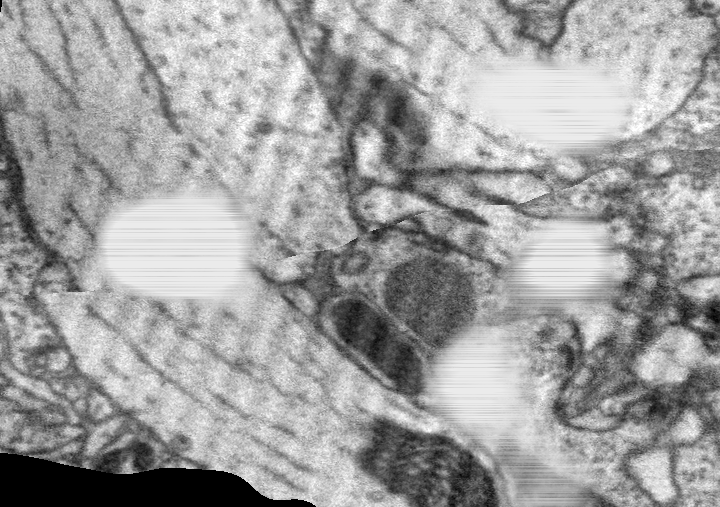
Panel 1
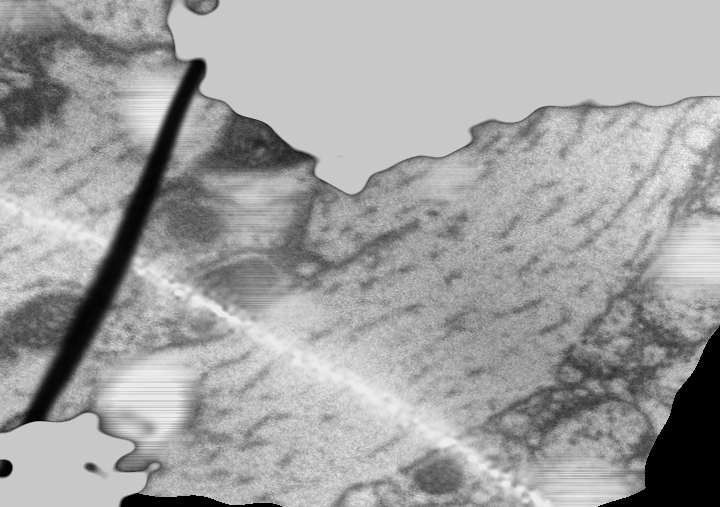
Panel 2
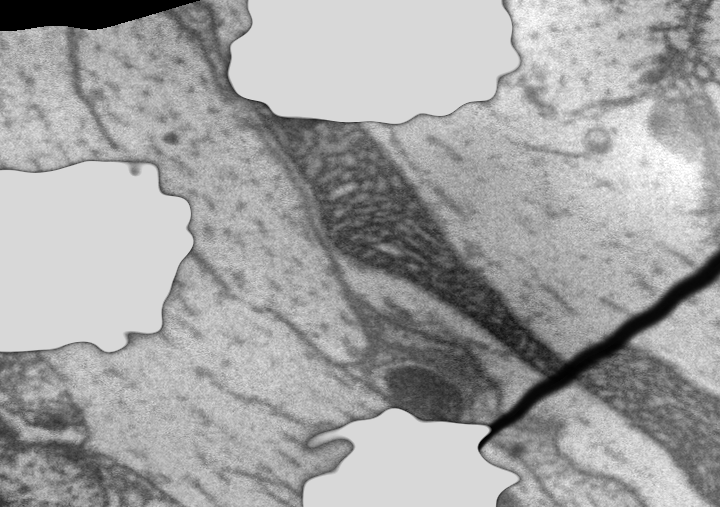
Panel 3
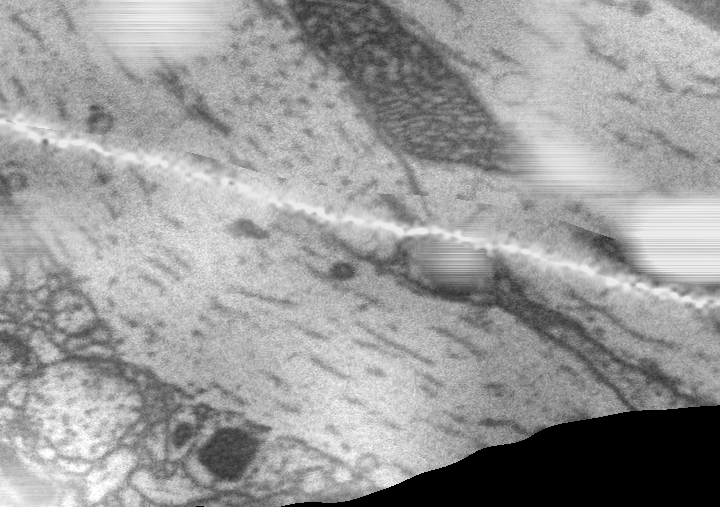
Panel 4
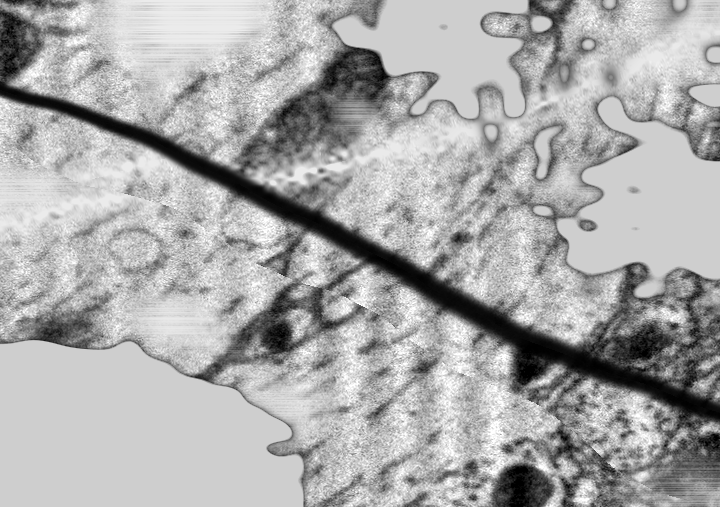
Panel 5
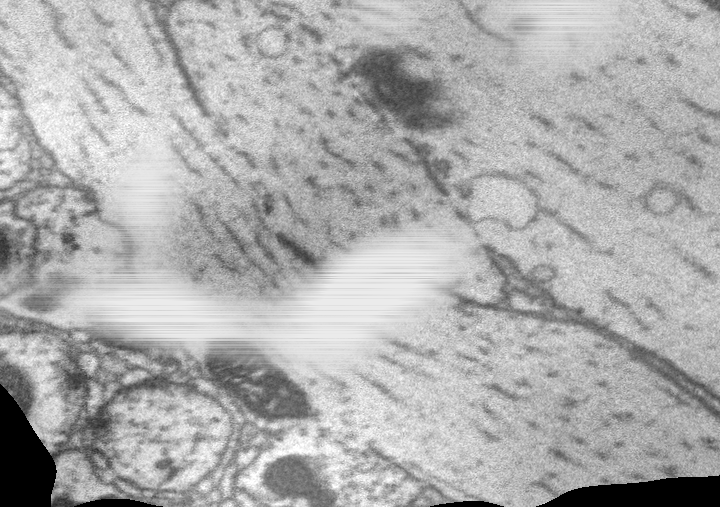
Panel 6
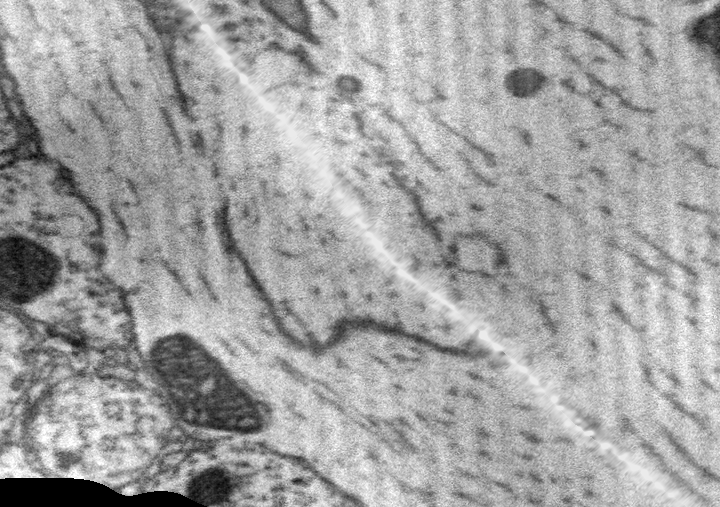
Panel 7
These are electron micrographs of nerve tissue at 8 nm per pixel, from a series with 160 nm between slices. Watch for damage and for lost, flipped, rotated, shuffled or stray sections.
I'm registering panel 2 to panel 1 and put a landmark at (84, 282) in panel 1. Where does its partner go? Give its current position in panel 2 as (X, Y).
(609, 311)

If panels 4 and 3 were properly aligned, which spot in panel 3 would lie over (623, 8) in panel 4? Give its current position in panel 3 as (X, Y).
(592, 132)

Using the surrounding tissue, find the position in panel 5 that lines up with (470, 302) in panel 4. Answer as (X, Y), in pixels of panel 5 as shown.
(276, 363)

